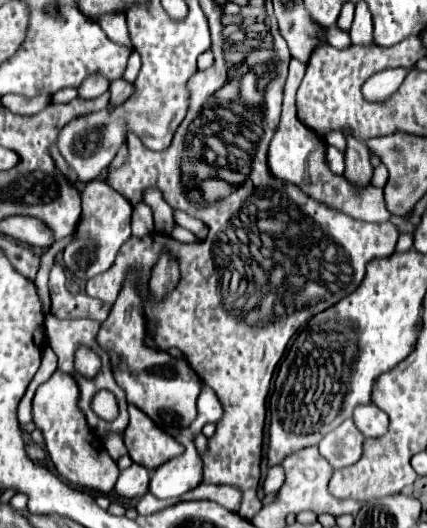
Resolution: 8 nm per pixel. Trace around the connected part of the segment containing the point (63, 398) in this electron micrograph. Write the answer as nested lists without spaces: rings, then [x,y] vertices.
[[[56,370],[50,376],[50,380],[44,382],[34,394],[32,421],[41,430],[45,440],[45,450],[60,476],[64,476],[68,482],[76,486],[84,486],[100,494],[108,494],[114,488],[120,472],[116,462],[108,456],[106,448],[101,444],[92,446],[92,439],[98,438],[88,428],[86,416],[78,406],[78,398],[80,398],[80,390],[74,376]]]

